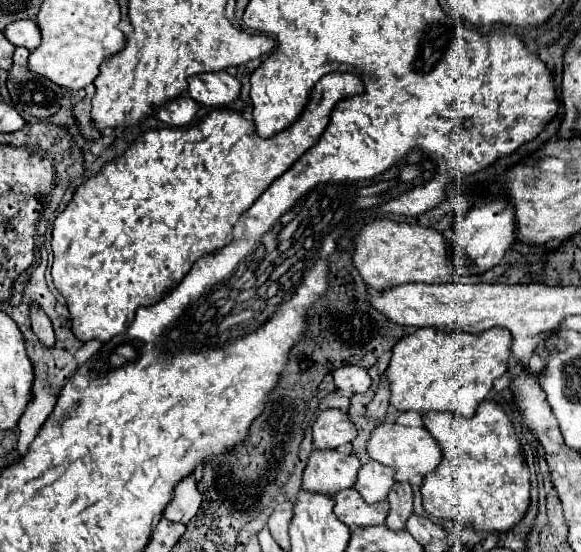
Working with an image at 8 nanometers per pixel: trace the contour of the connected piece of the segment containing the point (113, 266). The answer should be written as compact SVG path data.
M328 73L328 75L324 75L316 83L316 87L312 89L312 99L310 99L308 107L304 109L304 113L300 115L300 119L296 121L296 125L290 125L288 129L276 133L270 139L258 137L256 129L254 129L254 123L246 121L240 113L236 113L232 109L216 109L208 117L204 117L202 121L194 123L194 127L190 127L190 129L156 129L156 131L148 131L148 133L140 135L136 139L136 143L130 145L130 149L118 161L106 163L106 167L98 175L94 175L86 183L82 183L76 189L76 193L72 197L72 201L68 203L68 207L56 217L54 231L52 231L52 253L54 253L52 279L54 279L54 285L56 285L58 293L66 299L66 305L68 305L68 311L70 311L70 319L72 319L70 327L72 327L72 333L76 335L76 339L80 339L80 341L98 339L98 341L106 343L114 335L124 333L124 329L128 329L128 325L132 325L138 307L152 305L152 303L158 303L160 299L164 299L166 293L184 279L184 275L188 273L188 269L192 267L192 263L198 257L202 257L206 253L214 253L216 249L224 247L230 241L230 237L232 237L232 227L238 221L238 217L244 211L248 211L250 205L256 203L256 199L272 185L272 181L276 177L280 177L282 173L286 173L292 167L292 163L296 159L300 159L320 139L320 135L324 133L324 129L328 127L332 107L342 97L350 97L350 95L356 95L356 93L362 93L362 91L364 91L364 85L362 85L360 77L356 77L356 75L350 75L350 73Z

